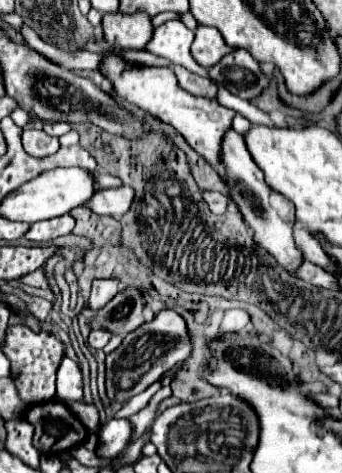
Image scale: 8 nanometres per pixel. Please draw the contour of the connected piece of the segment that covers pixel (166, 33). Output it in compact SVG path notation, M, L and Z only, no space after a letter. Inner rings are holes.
M166 21L154 29L154 35L148 41L146 51L154 53L158 57L166 57L174 65L182 65L182 67L190 69L192 73L208 77L208 71L204 67L200 67L190 53L192 41L194 41L194 31L190 31L184 23Z

